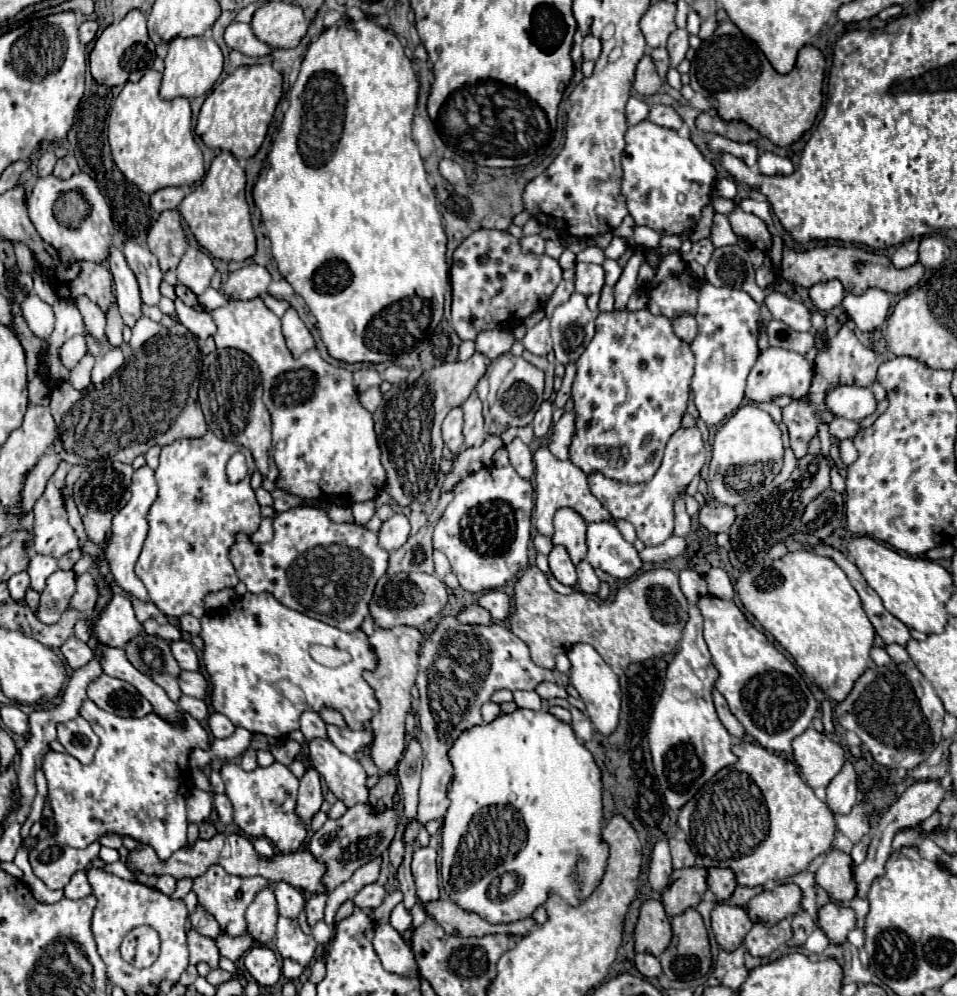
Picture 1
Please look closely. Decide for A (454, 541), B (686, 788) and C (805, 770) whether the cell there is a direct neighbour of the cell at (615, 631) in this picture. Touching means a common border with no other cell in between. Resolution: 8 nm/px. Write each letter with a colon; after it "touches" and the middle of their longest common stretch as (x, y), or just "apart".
A: touches (521, 571)
B: touches (687, 611)
C: apart

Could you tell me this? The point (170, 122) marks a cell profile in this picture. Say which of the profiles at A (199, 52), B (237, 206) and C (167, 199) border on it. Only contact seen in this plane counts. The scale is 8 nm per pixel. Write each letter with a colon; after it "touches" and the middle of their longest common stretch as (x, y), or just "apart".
A: touches (166, 98)
B: touches (198, 182)
C: touches (169, 186)

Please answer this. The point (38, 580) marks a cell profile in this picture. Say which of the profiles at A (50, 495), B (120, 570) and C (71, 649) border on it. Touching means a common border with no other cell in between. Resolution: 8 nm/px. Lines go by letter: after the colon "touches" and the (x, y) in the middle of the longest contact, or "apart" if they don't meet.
A: touches (45, 554)
B: apart
C: apart

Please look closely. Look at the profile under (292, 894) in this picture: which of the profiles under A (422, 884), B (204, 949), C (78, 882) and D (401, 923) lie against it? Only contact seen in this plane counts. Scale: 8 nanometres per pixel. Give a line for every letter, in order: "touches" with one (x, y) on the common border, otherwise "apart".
A: apart
B: apart
C: apart
D: apart

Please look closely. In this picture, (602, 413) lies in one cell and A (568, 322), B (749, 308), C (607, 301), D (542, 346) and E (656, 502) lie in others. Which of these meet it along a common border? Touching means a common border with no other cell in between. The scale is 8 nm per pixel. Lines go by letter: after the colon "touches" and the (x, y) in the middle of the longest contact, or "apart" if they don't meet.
A: touches (590, 340)
B: touches (693, 367)
C: touches (606, 311)
D: apart
E: touches (638, 482)

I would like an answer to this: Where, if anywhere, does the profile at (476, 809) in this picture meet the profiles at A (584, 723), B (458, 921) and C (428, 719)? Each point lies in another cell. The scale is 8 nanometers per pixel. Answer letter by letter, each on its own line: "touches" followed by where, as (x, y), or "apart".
A: touches (575, 733)
B: touches (485, 918)
C: touches (452, 768)

